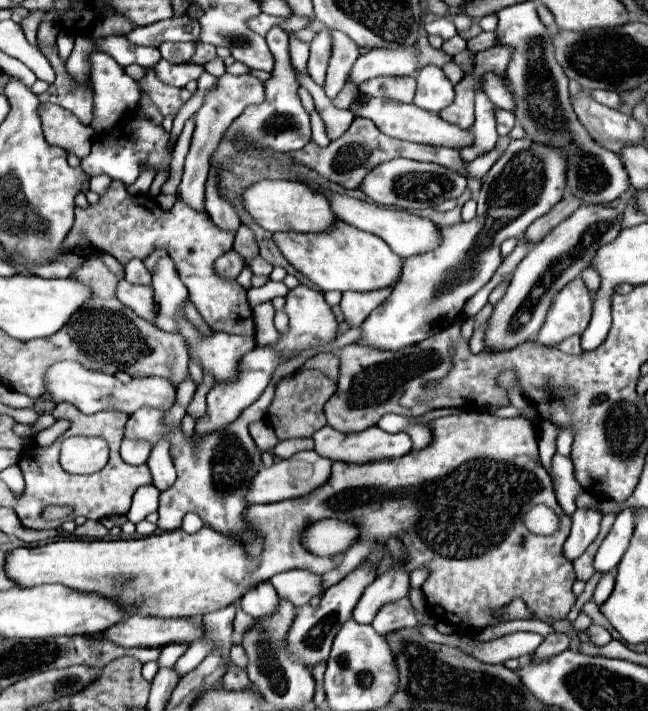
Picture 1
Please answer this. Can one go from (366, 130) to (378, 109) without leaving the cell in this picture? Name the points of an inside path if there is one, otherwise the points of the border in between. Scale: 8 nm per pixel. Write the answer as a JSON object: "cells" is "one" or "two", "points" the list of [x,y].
{"cells":"two","points":[[356,117],[372,120],[375,126],[387,136],[398,138],[399,140],[431,145],[432,147],[448,148]]}

